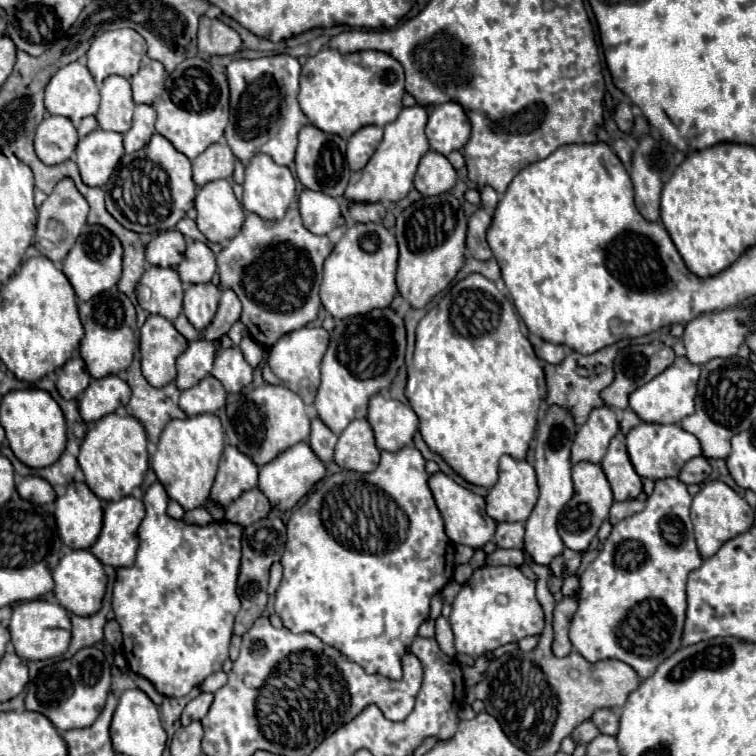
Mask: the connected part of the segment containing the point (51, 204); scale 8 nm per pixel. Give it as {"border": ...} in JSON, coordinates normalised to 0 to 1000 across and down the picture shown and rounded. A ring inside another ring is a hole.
{"border":[[[83,235],[81,241],[75,241],[70,254],[62,259],[62,265],[52,275],[52,288],[49,288],[49,331],[57,339],[62,339],[73,352],[81,352],[81,347],[89,339],[89,333],[99,323],[107,302],[115,294],[115,280],[118,280],[118,270],[104,257],[104,251],[99,249],[97,238],[94,235]]]}

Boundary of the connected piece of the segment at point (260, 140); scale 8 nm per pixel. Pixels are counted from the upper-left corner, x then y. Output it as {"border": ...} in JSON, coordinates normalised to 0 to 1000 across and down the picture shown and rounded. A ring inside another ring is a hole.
{"border":[[[380,71],[351,74],[340,79],[319,77],[308,79],[300,87],[306,153],[298,169],[298,185],[311,209],[321,214],[321,220],[327,220],[343,201],[361,206],[369,220],[382,220],[390,212],[393,177],[398,167],[406,164],[406,156],[393,135],[396,101],[398,85],[393,82],[393,77],[385,77]]]}

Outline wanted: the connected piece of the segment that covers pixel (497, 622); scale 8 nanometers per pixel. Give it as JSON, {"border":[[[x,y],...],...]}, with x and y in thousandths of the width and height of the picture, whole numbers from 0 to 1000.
{"border":[[[639,749],[610,775],[599,794],[594,825],[602,839],[607,865],[626,870],[639,868],[657,854],[687,849],[694,841],[718,836],[718,807],[708,791],[708,770],[700,767],[684,749]]]}

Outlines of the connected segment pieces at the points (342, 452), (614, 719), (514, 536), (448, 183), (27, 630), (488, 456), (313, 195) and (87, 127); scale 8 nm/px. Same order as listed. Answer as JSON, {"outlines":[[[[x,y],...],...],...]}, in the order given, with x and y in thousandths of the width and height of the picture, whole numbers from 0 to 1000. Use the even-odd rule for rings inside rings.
{"outlines":[[[[467,556],[451,571],[443,590],[443,614],[467,624],[493,624],[499,619],[501,595],[485,556]]],[[[795,937],[795,939],[790,939],[784,947],[782,947],[782,952],[792,960],[792,966],[798,968],[798,971],[816,971],[819,968],[819,942],[813,942],[813,939],[808,939],[808,937]]],[[[687,690],[657,693],[655,722],[657,725],[692,725],[692,706],[694,706],[694,698]]],[[[567,198],[557,209],[549,230],[549,249],[554,257],[560,259],[586,257],[594,254],[602,246],[602,241],[604,241],[604,228],[586,204]]],[[[44,794],[44,796],[28,796],[20,802],[15,825],[15,849],[20,854],[20,862],[33,873],[62,873],[86,865],[91,847],[94,847],[94,823],[89,807],[83,807],[78,799],[60,796],[60,794]]],[[[634,362],[607,370],[579,405],[562,415],[552,431],[546,483],[548,489],[538,489],[536,524],[554,550],[554,571],[562,587],[612,635],[649,646],[657,638],[657,608],[665,601],[681,608],[697,603],[716,532],[724,526],[721,495],[702,452],[689,439],[679,402],[649,370]]],[[[401,251],[396,257],[393,272],[403,302],[414,310],[433,310],[435,304],[456,296],[451,280],[451,265],[438,262],[427,254]]],[[[115,153],[115,156],[110,156],[110,159],[102,164],[102,175],[104,175],[104,180],[107,180],[107,183],[110,183],[110,180],[115,180],[118,175],[128,172],[128,169],[131,169],[131,164],[128,164],[126,153]]]]}

